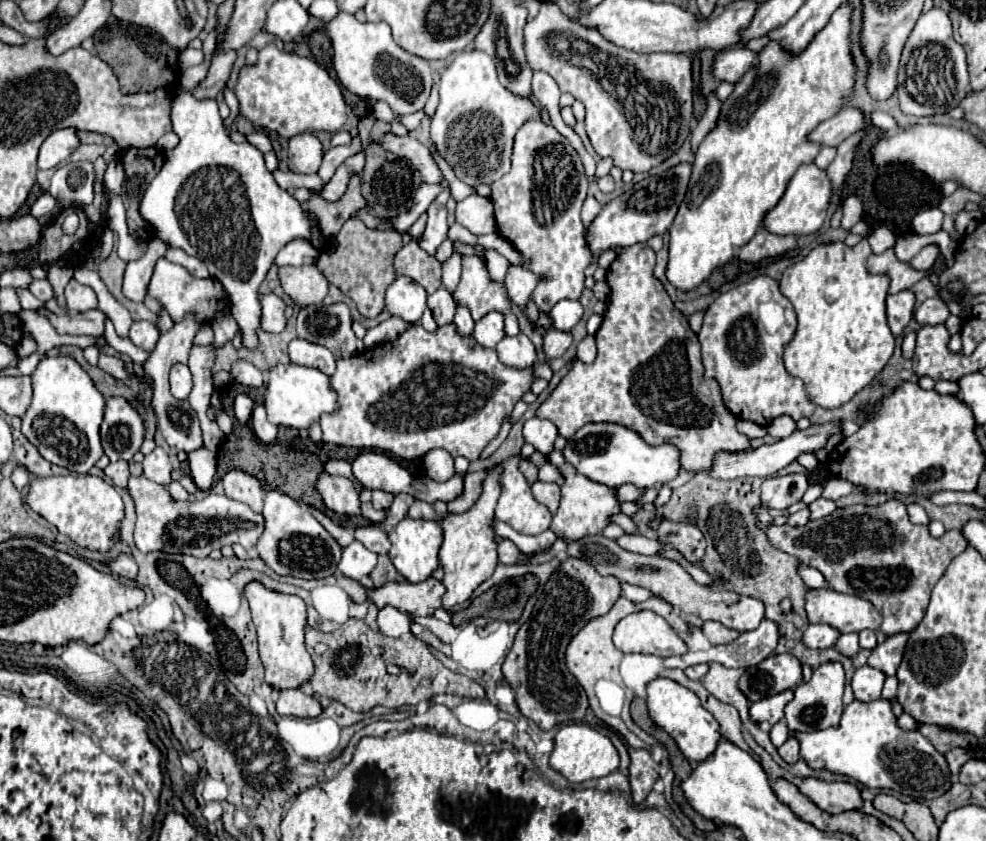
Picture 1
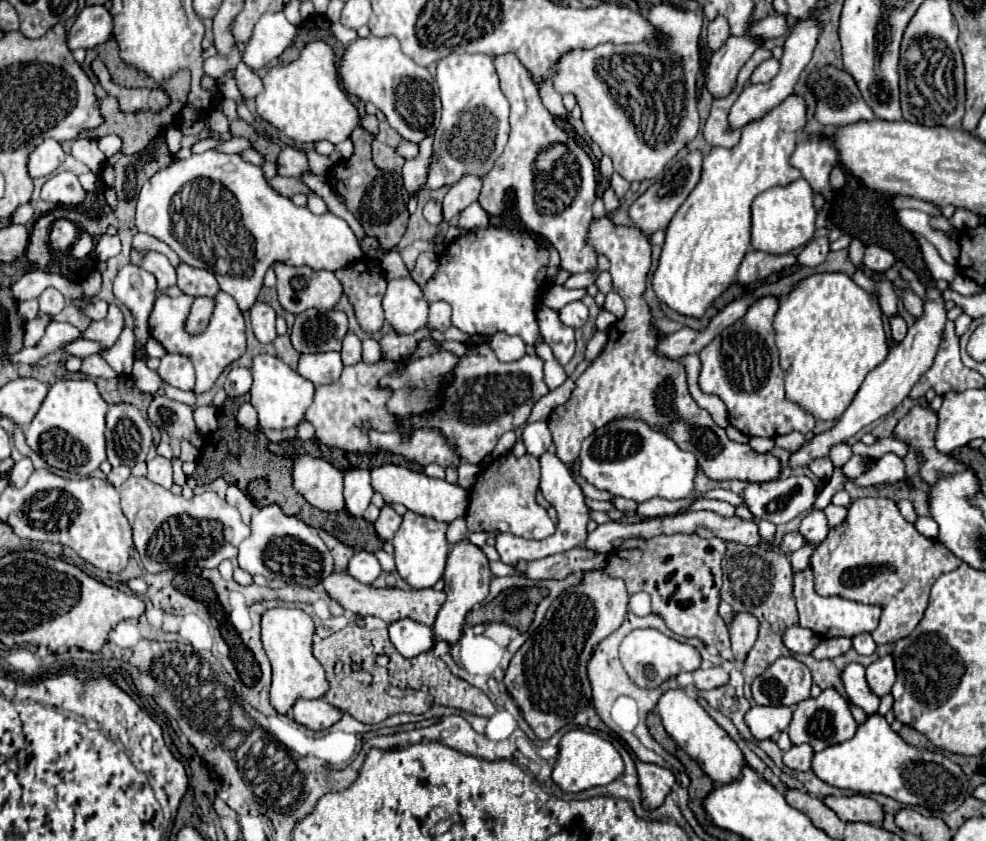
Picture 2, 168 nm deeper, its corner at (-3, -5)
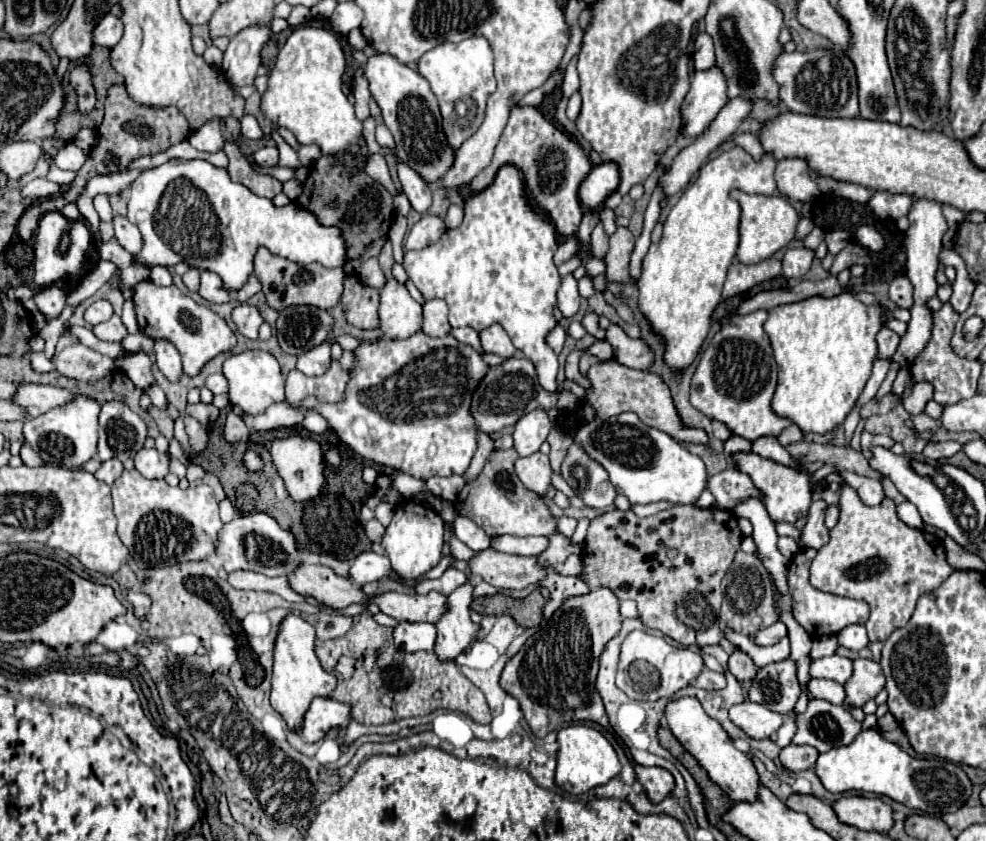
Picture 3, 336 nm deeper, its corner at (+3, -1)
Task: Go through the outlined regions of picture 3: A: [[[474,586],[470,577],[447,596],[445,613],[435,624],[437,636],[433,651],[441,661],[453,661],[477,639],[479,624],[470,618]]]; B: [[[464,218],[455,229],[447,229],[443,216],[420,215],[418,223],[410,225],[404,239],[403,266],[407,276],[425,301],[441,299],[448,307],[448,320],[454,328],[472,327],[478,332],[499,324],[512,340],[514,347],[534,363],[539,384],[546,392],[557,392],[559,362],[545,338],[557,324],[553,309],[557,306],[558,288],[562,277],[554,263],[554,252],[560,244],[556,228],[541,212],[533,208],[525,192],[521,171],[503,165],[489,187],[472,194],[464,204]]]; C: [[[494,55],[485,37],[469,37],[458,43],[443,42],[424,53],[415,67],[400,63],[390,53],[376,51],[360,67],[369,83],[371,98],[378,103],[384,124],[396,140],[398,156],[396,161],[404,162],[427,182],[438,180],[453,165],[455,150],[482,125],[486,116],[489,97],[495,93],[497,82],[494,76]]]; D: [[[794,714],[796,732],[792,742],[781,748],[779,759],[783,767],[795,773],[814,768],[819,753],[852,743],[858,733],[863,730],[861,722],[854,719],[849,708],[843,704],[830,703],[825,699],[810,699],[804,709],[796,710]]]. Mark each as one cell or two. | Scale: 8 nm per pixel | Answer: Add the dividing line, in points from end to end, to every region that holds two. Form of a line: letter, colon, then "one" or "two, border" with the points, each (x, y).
A: one
B: two, border (447, 229), (432, 244), (424, 248), (407, 249), (404, 251)
C: two, border (415, 66), (429, 84), (430, 90), (437, 100), (442, 132), (447, 144), (454, 150)
D: two, border (791, 742), (810, 744), (819, 752)

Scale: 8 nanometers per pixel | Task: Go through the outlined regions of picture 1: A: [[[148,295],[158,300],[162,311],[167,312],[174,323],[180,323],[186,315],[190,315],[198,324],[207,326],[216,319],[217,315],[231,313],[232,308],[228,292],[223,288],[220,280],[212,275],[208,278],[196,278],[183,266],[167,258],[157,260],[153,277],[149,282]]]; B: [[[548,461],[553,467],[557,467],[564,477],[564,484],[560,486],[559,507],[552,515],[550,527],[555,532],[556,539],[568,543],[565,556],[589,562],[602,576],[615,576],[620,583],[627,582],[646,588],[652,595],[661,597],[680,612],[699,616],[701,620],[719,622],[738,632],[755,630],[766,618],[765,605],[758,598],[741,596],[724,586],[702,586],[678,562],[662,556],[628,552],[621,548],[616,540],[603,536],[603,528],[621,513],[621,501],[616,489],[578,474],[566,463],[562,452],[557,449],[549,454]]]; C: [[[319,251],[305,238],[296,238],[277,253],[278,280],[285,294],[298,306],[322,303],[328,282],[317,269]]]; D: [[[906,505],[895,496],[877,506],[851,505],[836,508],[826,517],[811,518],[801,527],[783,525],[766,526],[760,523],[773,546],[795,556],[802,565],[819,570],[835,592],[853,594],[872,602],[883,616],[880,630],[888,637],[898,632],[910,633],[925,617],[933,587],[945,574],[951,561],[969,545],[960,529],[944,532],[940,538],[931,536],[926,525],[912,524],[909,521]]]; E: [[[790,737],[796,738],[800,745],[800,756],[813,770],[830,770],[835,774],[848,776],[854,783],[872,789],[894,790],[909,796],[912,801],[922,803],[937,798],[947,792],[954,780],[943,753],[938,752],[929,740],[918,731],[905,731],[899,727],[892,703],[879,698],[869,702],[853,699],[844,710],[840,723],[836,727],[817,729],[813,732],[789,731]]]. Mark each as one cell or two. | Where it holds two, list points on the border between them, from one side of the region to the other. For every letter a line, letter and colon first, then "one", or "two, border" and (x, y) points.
A: one
B: two, border (601, 535), (587, 534), (579, 539), (572, 539), (567, 542)
C: two, border (315, 265), (312, 263), (301, 265), (287, 264), (279, 267)
D: one
E: one

